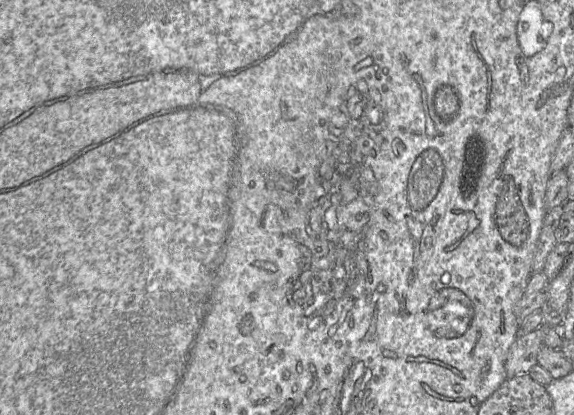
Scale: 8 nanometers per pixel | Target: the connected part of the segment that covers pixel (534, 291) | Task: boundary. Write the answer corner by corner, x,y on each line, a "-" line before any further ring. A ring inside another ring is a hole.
543,271
531,275
522,297
514,306
514,314
520,331
527,317
534,311
541,310
549,285
550,280

